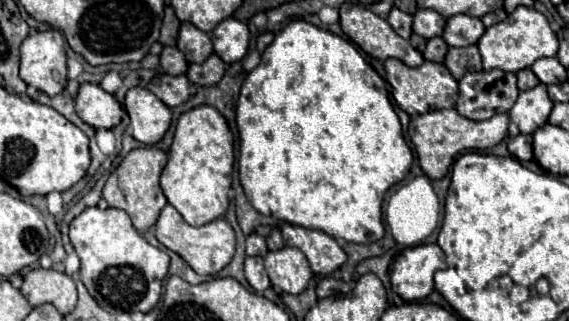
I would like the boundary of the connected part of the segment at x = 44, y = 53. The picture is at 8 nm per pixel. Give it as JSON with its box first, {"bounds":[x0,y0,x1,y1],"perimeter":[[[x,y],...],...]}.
{"bounds":[21,30,67,96],"perimeter":[[[57,30],[31,34],[21,44],[21,78],[47,96],[55,96],[67,84],[65,60],[65,40]]]}

